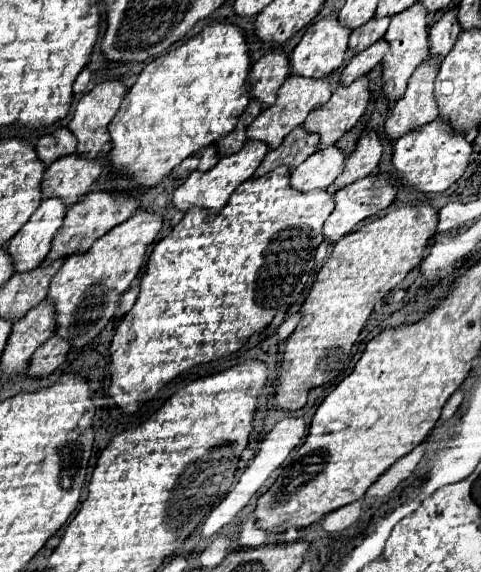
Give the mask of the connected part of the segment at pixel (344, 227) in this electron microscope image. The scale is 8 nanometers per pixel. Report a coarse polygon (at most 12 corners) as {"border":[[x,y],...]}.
{"border":[[365,177],[333,195],[323,239],[337,243],[393,203],[395,179]]}

